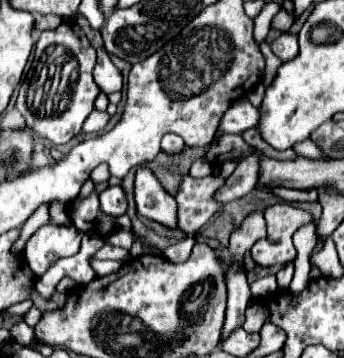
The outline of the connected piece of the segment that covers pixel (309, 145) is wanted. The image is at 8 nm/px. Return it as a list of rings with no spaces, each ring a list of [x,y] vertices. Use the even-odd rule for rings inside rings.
[[[303,141],[301,145],[293,147],[299,155],[303,157],[309,157],[309,159],[317,159],[317,161],[327,161],[325,153],[321,153],[321,147],[315,143],[315,141]]]

